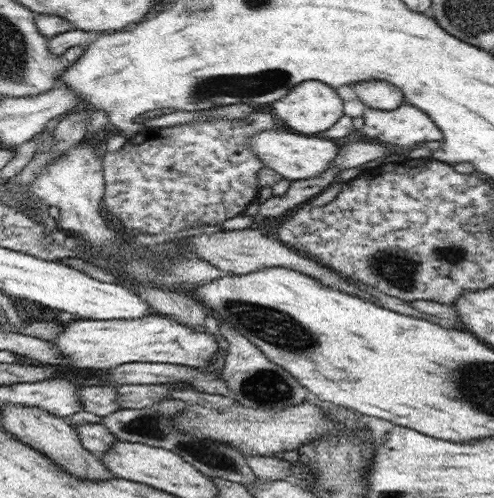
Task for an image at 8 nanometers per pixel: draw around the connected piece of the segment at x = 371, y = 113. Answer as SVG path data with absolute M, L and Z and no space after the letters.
M402 103L394 110L364 107L364 127L361 131L376 142L394 144L402 150L414 149L424 142L442 142L442 132L424 111Z

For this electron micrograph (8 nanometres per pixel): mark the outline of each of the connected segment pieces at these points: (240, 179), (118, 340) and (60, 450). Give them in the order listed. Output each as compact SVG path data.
M258 110L252 111L252 114L248 114L246 117L228 120L228 119L212 119L194 121L186 124L178 124L166 128L146 128L138 126L135 128L136 132L129 138L128 142L120 149L116 151L106 151L103 158L103 177L105 184L104 192L104 208L116 216L120 220L119 224L130 228L129 230L140 230L140 232L146 232L150 236L156 236L157 239L172 237L174 232L178 230L190 228L190 226L198 226L198 224L217 225L228 218L234 218L234 216L242 215L249 204L257 201L258 194L261 190L261 186L258 184L258 174L263 168L263 162L260 158L256 157L252 145L250 145L250 138L254 134L260 134L262 130L277 130L276 122L274 122L274 116L268 114L268 112L258 112Z
M150 314L138 319L109 321L82 319L65 324L64 330L52 341L74 367L110 370L129 362L161 362L206 369L218 350L214 334L192 330L166 315Z
M6 404L2 406L2 424L6 432L10 432L14 438L26 443L26 446L34 448L48 456L56 466L66 470L68 474L74 474L76 478L82 478L86 482L96 482L96 480L110 480L112 473L101 459L95 457L89 450L83 447L77 429L69 425L67 421L42 408L36 406L14 406Z

